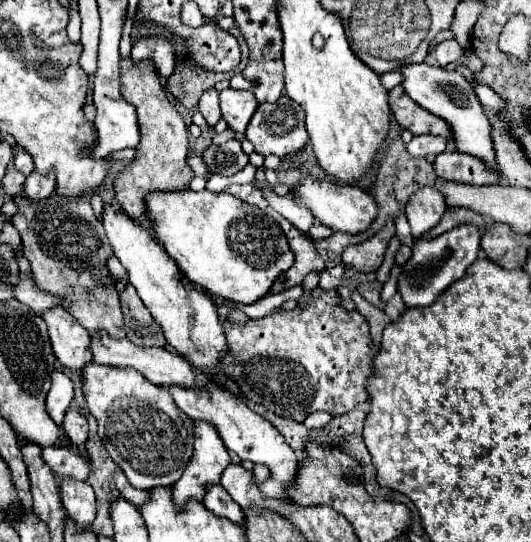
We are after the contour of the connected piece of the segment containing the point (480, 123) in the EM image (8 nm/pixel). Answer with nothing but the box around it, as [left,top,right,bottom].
[401,62,499,172]

